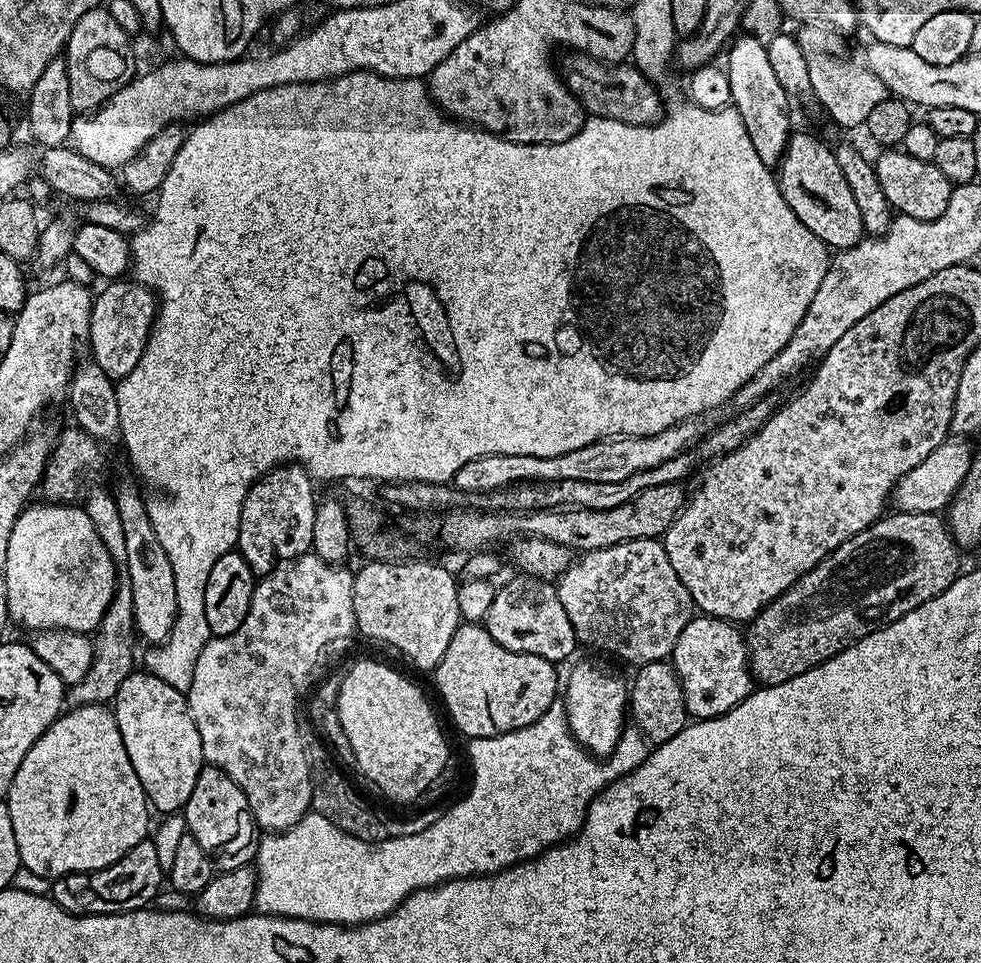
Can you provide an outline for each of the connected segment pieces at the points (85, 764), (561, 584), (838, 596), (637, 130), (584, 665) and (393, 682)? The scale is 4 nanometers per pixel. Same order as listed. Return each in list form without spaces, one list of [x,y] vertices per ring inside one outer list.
[[[87,704],[81,708],[69,707],[60,715],[46,731],[41,734],[30,746],[26,758],[18,766],[18,774],[14,774],[14,782],[10,782],[10,790],[6,797],[6,803],[10,810],[10,822],[14,826],[14,842],[18,842],[18,854],[20,863],[25,868],[34,870],[34,874],[42,874],[49,878],[74,874],[75,872],[97,872],[122,858],[138,842],[142,842],[149,835],[148,812],[150,805],[148,796],[142,790],[142,782],[138,782],[138,774],[134,774],[134,766],[130,766],[130,754],[126,754],[126,746],[122,742],[122,734],[118,730],[116,713],[111,707],[103,704]]]
[[[659,539],[631,540],[577,555],[555,585],[562,607],[566,609],[566,618],[570,618],[576,631],[577,641],[596,652],[617,656],[631,666],[668,660],[674,642],[678,642],[678,634],[686,630],[686,624],[694,615],[690,594],[686,586],[682,586],[682,578],[674,574],[674,566],[670,566],[670,558],[666,558],[666,550]]]
[[[889,511],[866,530],[854,534],[834,549],[814,570],[810,570],[794,586],[790,586],[774,602],[770,602],[746,628],[746,663],[761,685],[790,682],[798,674],[806,674],[814,666],[834,658],[842,650],[874,634],[885,624],[894,622],[910,610],[930,602],[960,575],[961,549],[943,515],[935,512]]]
[[[348,72],[337,76],[335,80],[321,80],[318,84],[287,84],[277,88],[264,88],[258,94],[246,98],[237,104],[231,104],[221,112],[217,112],[197,123],[193,132],[189,131],[184,138],[184,145],[178,150],[162,186],[158,189],[160,201],[156,204],[156,213],[150,216],[144,227],[131,237],[132,250],[131,275],[140,284],[152,289],[157,301],[156,320],[152,323],[152,333],[148,336],[146,350],[142,350],[142,358],[138,358],[138,366],[130,370],[126,378],[116,384],[118,394],[118,418],[120,419],[119,439],[124,440],[124,448],[128,451],[128,460],[136,467],[135,475],[145,485],[149,484],[156,493],[147,497],[150,522],[154,526],[154,534],[158,534],[158,542],[162,542],[162,550],[166,550],[166,558],[170,558],[170,566],[174,570],[174,586],[178,598],[176,621],[170,630],[168,639],[163,644],[149,647],[144,656],[143,667],[152,676],[162,678],[166,686],[174,686],[174,690],[187,694],[190,682],[194,682],[194,665],[198,663],[198,654],[202,654],[202,646],[212,639],[210,622],[206,622],[206,582],[210,582],[210,570],[214,570],[214,562],[222,558],[222,554],[233,551],[240,538],[240,519],[242,518],[242,502],[249,488],[264,477],[273,468],[282,464],[300,463],[313,481],[344,480],[353,476],[356,480],[378,480],[377,482],[410,481],[446,484],[455,481],[458,470],[466,466],[474,458],[483,456],[533,456],[534,458],[554,458],[565,456],[576,450],[582,450],[591,444],[599,444],[601,440],[619,438],[621,436],[658,436],[668,428],[675,428],[684,420],[703,417],[703,412],[716,408],[733,399],[739,390],[798,330],[810,302],[814,302],[814,294],[818,294],[818,286],[822,286],[822,278],[826,278],[826,270],[830,263],[830,249],[827,244],[812,233],[807,226],[794,214],[792,207],[784,201],[780,193],[777,177],[758,158],[754,146],[750,143],[750,134],[746,134],[746,126],[742,126],[742,118],[738,110],[731,106],[722,110],[702,110],[697,104],[667,105],[664,118],[657,124],[634,126],[623,124],[610,118],[593,116],[585,119],[584,125],[566,142],[557,144],[519,144],[485,132],[483,128],[465,126],[449,118],[436,107],[432,95],[428,92],[427,83],[420,78],[394,78],[380,76],[377,72]]]
[[[584,660],[568,672],[568,685],[562,688],[562,703],[568,728],[576,743],[597,758],[606,758],[618,746],[626,727],[629,685],[600,664]]]
[[[360,660],[356,665],[352,664],[337,694],[335,709],[353,747],[355,767],[382,795],[400,804],[408,804],[418,799],[427,788],[429,791],[441,772],[449,767],[448,740],[436,721],[431,702],[424,697],[423,690],[414,681],[407,680],[398,669],[376,660]]]

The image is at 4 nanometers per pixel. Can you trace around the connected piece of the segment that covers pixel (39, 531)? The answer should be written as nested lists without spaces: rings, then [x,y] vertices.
[[[40,502],[37,508],[32,507],[21,511],[6,546],[3,571],[6,574],[7,619],[31,630],[65,628],[71,632],[95,633],[106,614],[106,606],[112,601],[118,565],[110,558],[83,507],[65,506],[60,502]]]

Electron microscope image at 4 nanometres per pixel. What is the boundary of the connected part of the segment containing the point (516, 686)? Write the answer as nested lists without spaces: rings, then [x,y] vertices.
[[[464,622],[454,630],[454,638],[450,638],[434,677],[457,730],[464,738],[477,740],[522,730],[522,726],[538,722],[550,705],[557,703],[556,668],[553,661],[538,658],[538,654],[506,650],[506,646],[490,638],[487,627]]]

